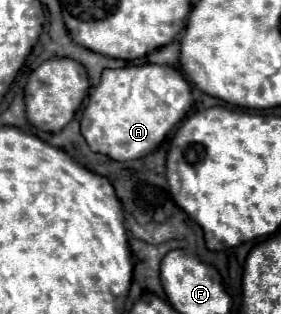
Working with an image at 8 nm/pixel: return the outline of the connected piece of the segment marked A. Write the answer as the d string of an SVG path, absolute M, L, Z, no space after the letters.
M128 64L123 69L105 69L101 83L91 89L81 119L81 133L95 153L103 153L115 161L139 159L161 145L191 105L193 97L189 83L169 65Z

